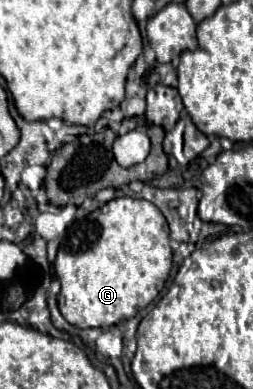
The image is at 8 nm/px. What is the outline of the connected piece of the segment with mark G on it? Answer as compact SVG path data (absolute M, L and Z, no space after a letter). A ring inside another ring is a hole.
M119 197L103 207L95 209L87 217L75 221L57 251L55 273L61 281L63 305L59 305L61 315L75 327L101 327L107 329L119 321L131 319L139 309L147 307L159 291L165 287L165 281L171 271L171 247L169 247L169 225L163 213L145 199Z

